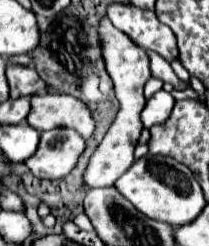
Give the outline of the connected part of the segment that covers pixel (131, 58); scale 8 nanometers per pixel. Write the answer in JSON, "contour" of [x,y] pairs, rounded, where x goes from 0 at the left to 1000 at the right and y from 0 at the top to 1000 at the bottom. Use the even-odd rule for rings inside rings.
{"contour":[[[507,65],[478,73],[469,146],[478,146],[478,195],[488,195],[488,236],[498,236],[498,260],[507,260],[507,293],[526,301],[526,317],[545,333],[545,366],[555,366],[555,398],[574,415],[574,447],[565,447],[565,472],[555,472],[545,504],[507,537],[498,569],[469,585],[469,602],[440,626],[440,642],[498,642],[498,659],[488,650],[478,659],[431,650],[411,691],[402,691],[402,748],[421,764],[536,756],[545,732],[565,732],[565,715],[584,715],[632,675],[641,602],[651,602],[651,577],[660,577],[670,537],[679,537],[670,455],[679,455],[689,415],[699,415],[679,366],[689,366],[689,341],[718,317],[718,244],[708,244],[708,220],[689,211],[689,195],[641,179],[584,122],[545,114]],[[469,675],[498,675],[498,724],[488,724],[488,683],[469,683]]]}

